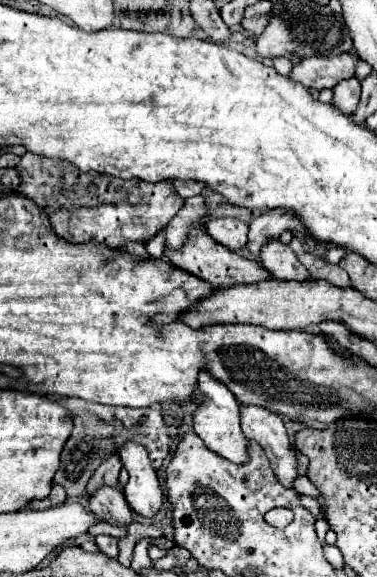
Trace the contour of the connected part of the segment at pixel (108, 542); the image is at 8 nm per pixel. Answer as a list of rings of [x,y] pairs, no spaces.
[[[100,534],[100,536],[94,538],[94,542],[96,542],[98,550],[104,552],[106,556],[110,556],[110,558],[116,558],[118,556],[118,542],[116,542],[116,538],[106,536],[106,534]]]

